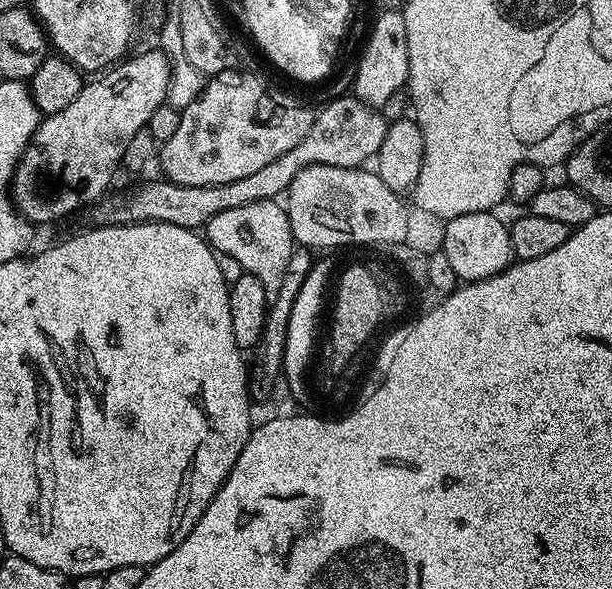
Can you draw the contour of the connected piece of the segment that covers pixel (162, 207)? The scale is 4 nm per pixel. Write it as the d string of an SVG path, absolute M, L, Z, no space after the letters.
M277 159L271 161L271 165L263 165L263 169L249 174L248 177L241 177L239 181L227 182L221 186L183 187L168 181L160 182L147 181L147 205L151 205L151 209L155 211L159 223L170 223L190 229L204 228L211 221L211 217L223 213L223 209L237 209L239 205L251 204L256 200L276 200L287 191L283 186L283 165Z

